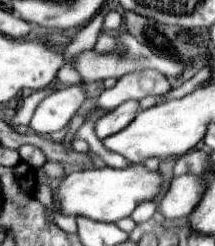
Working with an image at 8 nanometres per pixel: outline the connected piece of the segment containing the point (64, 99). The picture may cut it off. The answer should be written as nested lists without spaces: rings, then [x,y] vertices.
[[[82,83],[52,91],[50,97],[46,97],[38,105],[38,109],[30,121],[30,127],[38,135],[50,135],[54,131],[62,131],[86,99],[88,99],[88,91]]]

